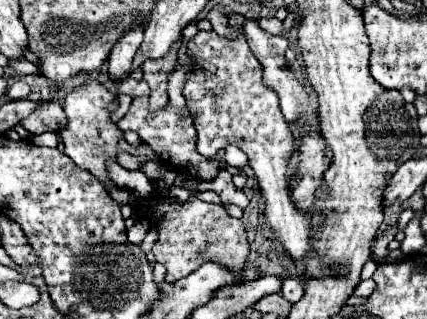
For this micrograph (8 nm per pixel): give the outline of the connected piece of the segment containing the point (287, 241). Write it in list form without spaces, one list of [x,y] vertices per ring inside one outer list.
[[[214,30],[198,32],[188,40],[188,56],[192,58],[194,68],[184,86],[184,98],[188,102],[188,108],[196,114],[198,152],[206,158],[214,158],[222,150],[222,146],[236,144],[238,148],[242,148],[248,154],[250,166],[256,172],[256,180],[266,202],[266,222],[284,250],[296,262],[306,262],[308,274],[314,278],[344,274],[342,270],[322,270],[320,256],[314,252],[306,256],[312,242],[312,214],[296,210],[286,188],[286,168],[292,152],[296,152],[298,148],[298,140],[292,136],[290,126],[280,112],[276,92],[268,90],[262,84],[262,66],[250,52],[244,34],[240,34],[236,40],[228,40],[220,38]]]

